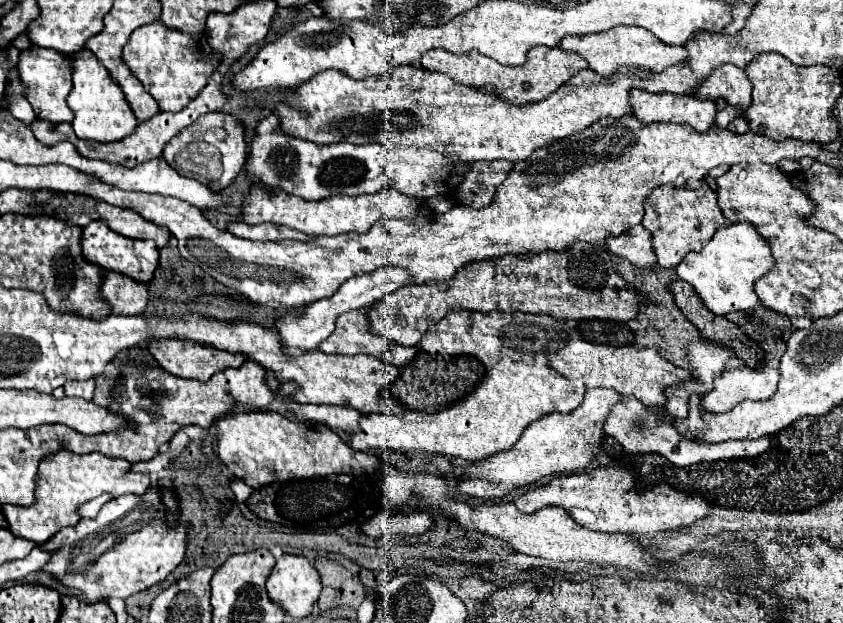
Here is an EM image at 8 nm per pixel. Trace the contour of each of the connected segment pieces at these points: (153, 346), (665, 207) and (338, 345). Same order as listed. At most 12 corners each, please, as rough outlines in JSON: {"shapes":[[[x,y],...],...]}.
{"shapes":[[[152,340],[148,350],[166,372],[210,380],[238,368],[242,354],[188,340]],[[704,180],[646,200],[656,260],[676,268],[730,226]],[[368,308],[340,314],[318,348],[382,358],[388,340],[368,332]]]}

